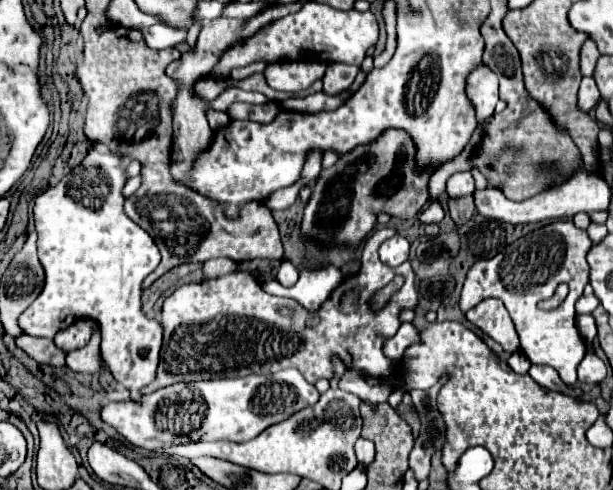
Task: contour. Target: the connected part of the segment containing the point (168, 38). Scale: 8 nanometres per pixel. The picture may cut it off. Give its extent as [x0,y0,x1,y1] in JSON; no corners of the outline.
[140,24,188,50]

